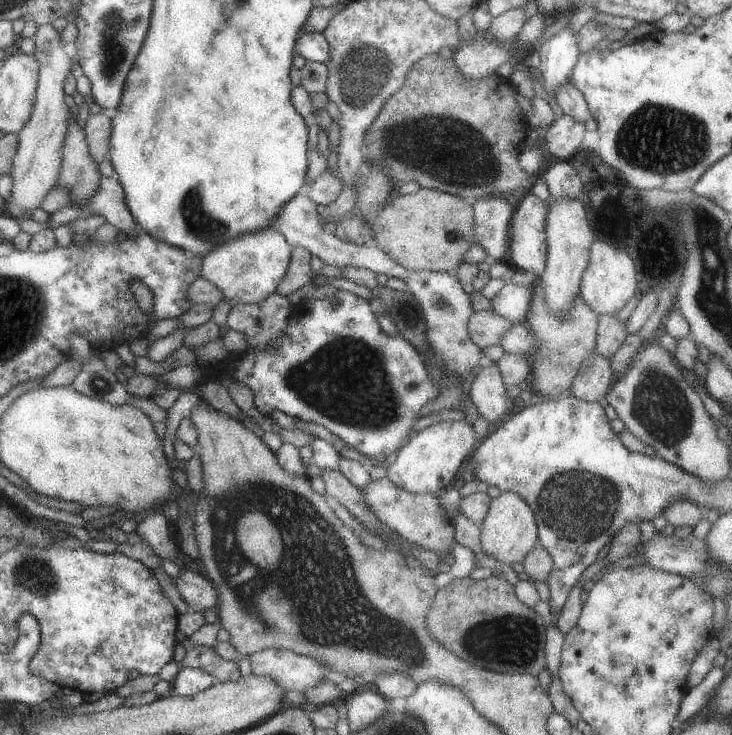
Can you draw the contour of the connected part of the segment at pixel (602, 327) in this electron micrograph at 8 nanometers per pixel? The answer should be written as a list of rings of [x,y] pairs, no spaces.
[[[605,314],[599,317],[597,326],[596,354],[606,358],[612,358],[618,348],[622,346],[626,336],[626,321],[617,319],[616,315]]]

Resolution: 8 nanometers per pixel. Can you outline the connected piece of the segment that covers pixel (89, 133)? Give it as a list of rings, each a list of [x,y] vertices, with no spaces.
[[[90,114],[83,131],[90,156],[99,165],[109,158],[111,120],[103,114]]]

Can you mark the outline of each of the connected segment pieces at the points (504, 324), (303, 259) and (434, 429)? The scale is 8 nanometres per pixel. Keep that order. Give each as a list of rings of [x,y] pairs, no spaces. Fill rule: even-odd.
[[[491,310],[474,311],[468,319],[467,331],[472,342],[483,350],[499,344],[499,338],[509,331],[513,324]]]
[[[294,247],[286,274],[280,279],[275,292],[283,297],[313,281],[315,274],[311,267],[311,252],[305,248]]]
[[[466,419],[438,421],[417,432],[401,446],[396,460],[386,469],[386,477],[399,489],[411,493],[438,494],[457,480],[458,468],[468,460],[474,448],[476,433]]]

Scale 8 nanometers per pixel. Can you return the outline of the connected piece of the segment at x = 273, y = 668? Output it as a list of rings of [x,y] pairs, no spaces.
[[[267,648],[247,656],[251,672],[271,678],[285,691],[300,691],[317,685],[330,671],[327,667],[286,649]]]

